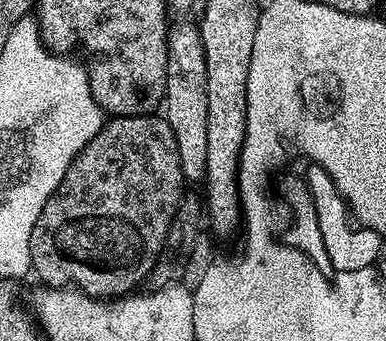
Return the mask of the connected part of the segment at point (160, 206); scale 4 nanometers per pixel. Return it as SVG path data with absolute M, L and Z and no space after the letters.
M157 113L118 115L102 122L99 133L78 153L63 181L41 210L29 242L29 262L42 284L71 287L106 301L124 297L148 280L165 244L167 229L183 198L183 178L175 134Z

